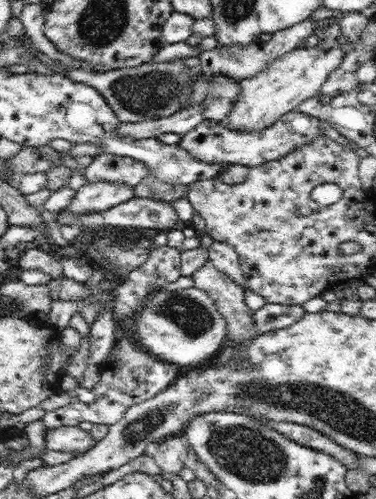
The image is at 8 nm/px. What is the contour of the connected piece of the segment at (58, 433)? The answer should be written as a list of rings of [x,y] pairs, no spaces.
[[[67,425],[59,429],[47,430],[45,435],[45,446],[51,450],[73,451],[77,455],[85,453],[91,449],[95,441],[88,431],[79,428],[78,425]]]

